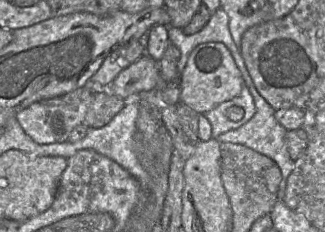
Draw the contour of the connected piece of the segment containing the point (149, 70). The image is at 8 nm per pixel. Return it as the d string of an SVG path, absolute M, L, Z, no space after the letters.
M144 54L121 71L108 90L125 101L135 99L141 92L153 91L160 77L158 62Z

